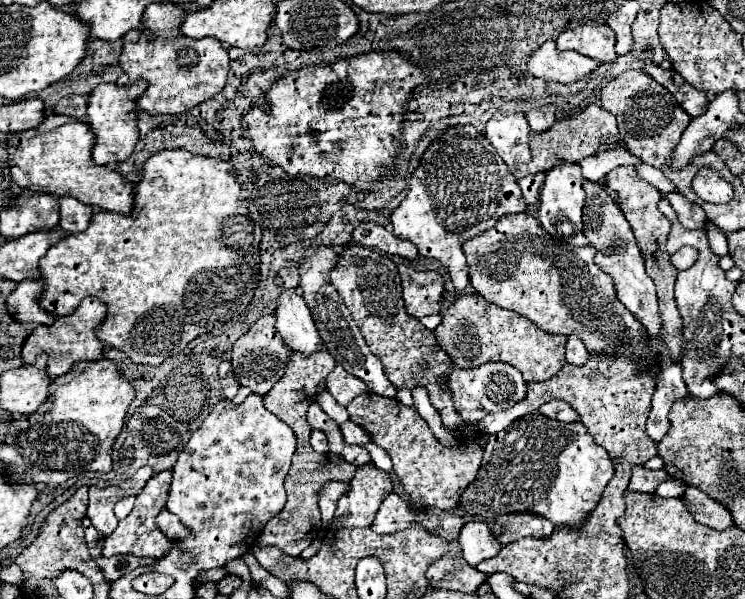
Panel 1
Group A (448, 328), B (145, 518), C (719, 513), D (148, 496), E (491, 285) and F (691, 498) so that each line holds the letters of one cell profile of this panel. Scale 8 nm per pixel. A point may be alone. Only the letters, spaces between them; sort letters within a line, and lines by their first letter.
A
B D
C F
E

